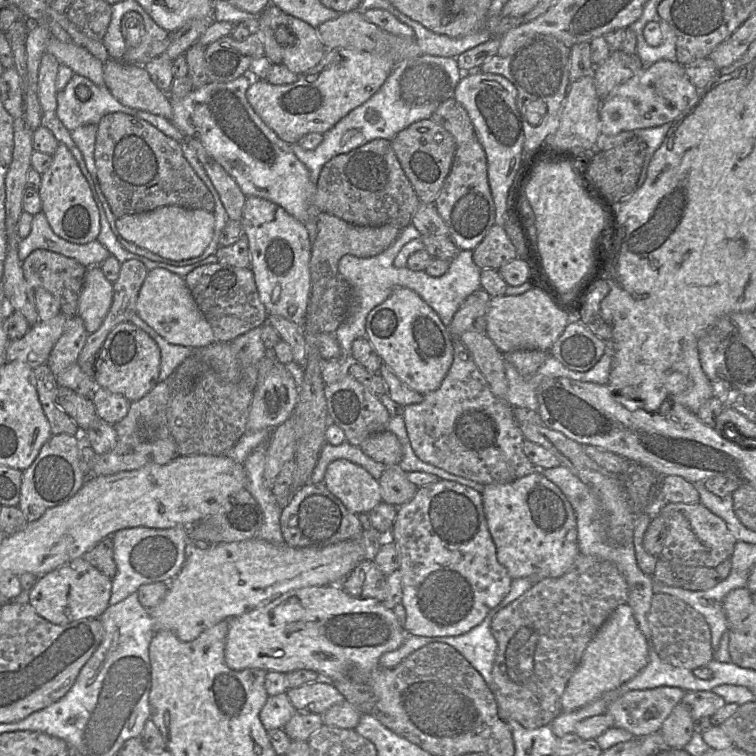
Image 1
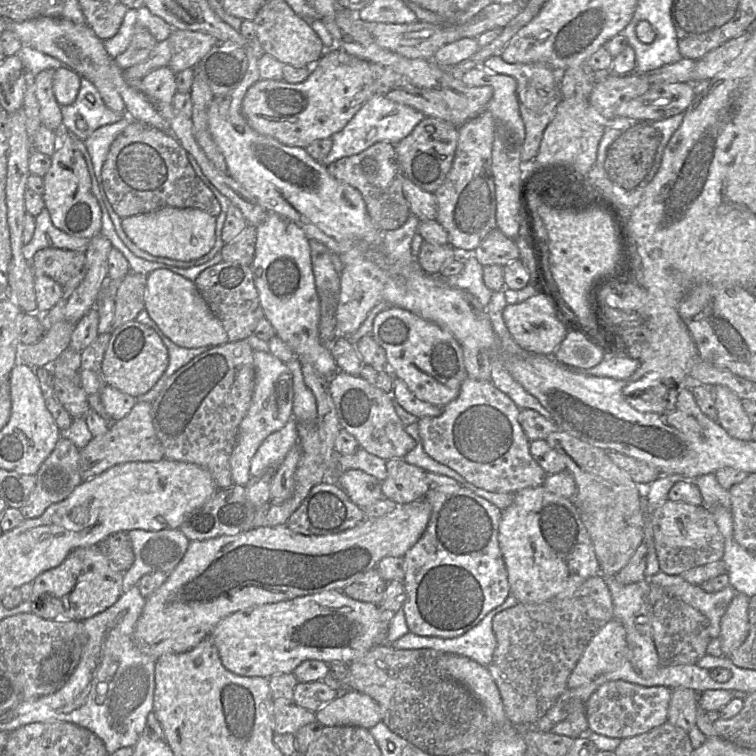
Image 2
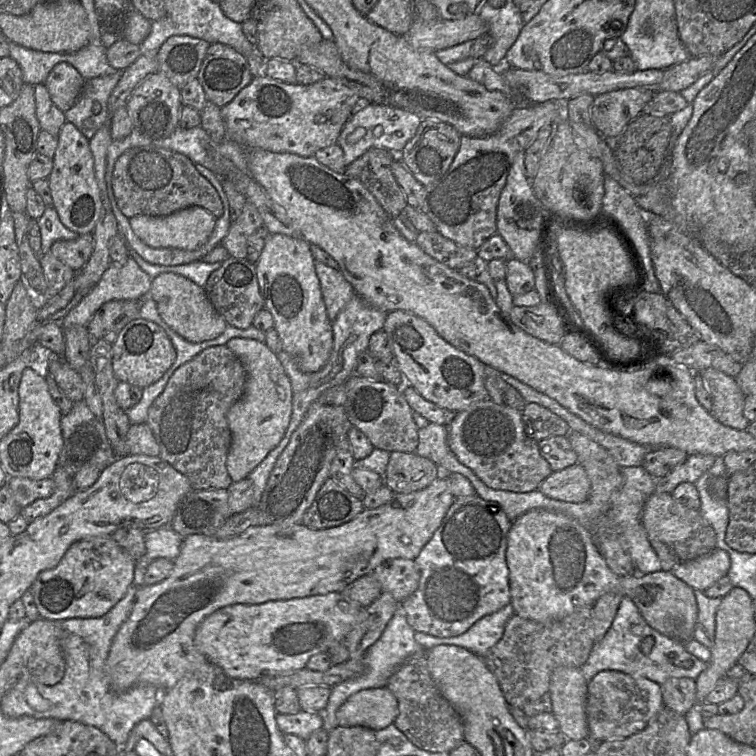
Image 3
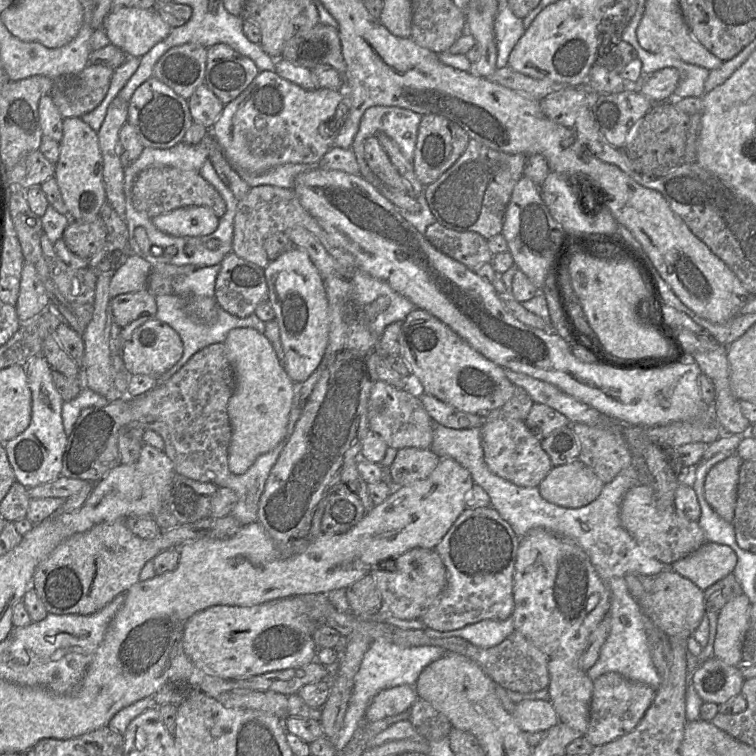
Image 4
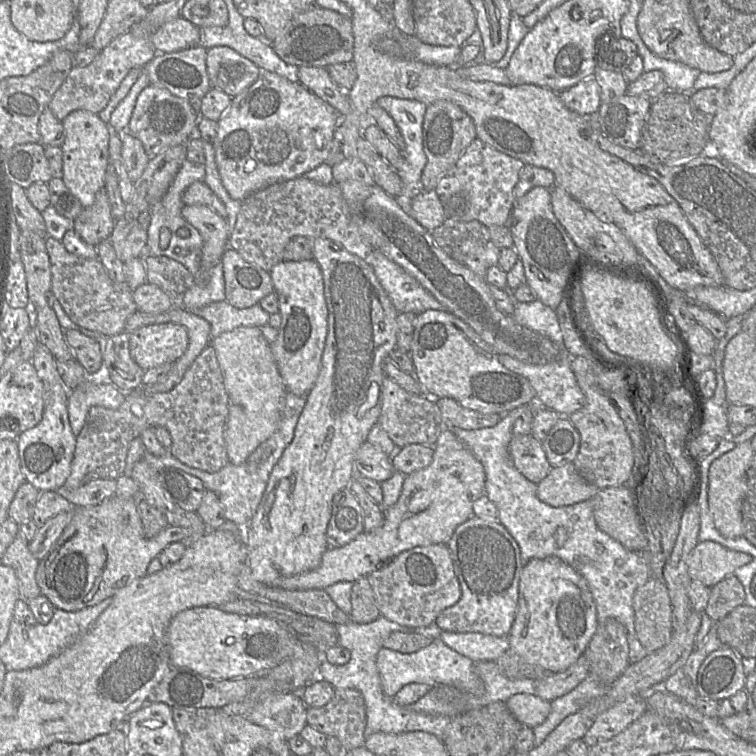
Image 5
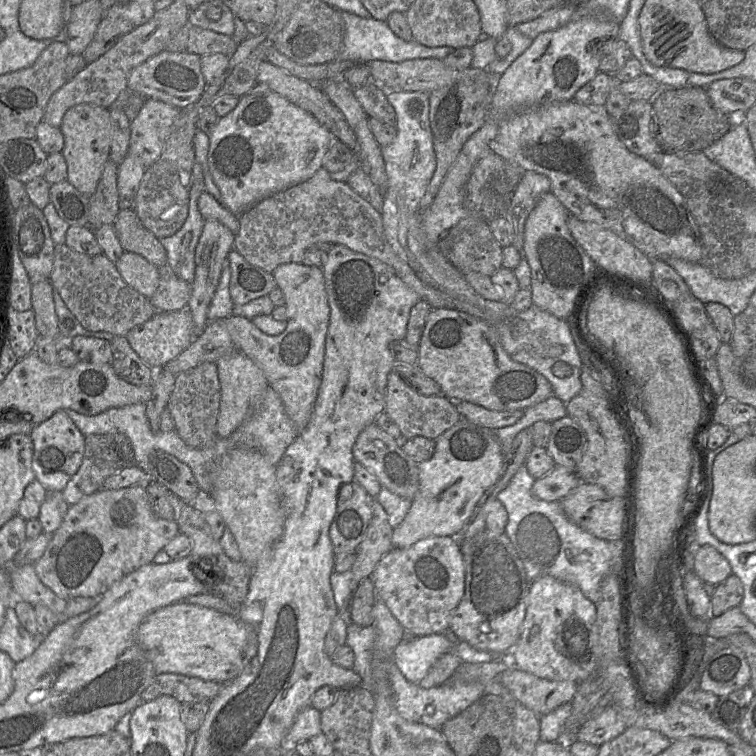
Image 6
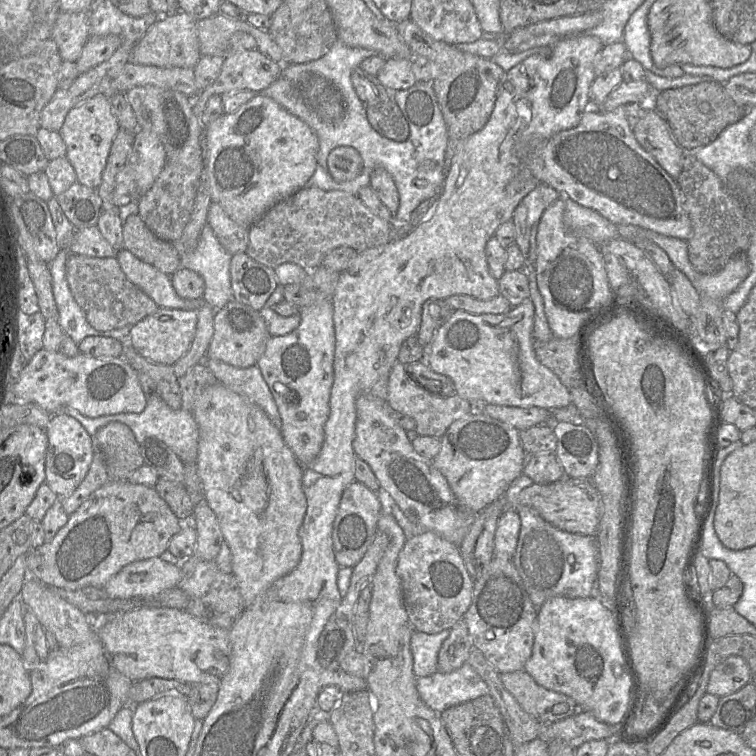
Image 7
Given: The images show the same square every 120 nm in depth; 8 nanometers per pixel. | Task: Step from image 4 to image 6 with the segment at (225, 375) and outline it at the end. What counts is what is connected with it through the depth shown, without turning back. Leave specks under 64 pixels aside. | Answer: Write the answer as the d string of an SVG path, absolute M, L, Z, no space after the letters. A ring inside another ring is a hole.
M203 362L176 376L173 392L167 408L175 422L175 430L181 439L196 449L206 449L219 438L217 422L221 403L221 385L215 362ZM92 434L85 437L85 451L82 464L69 480L63 496L70 505L103 489L105 480L124 467L114 436Z

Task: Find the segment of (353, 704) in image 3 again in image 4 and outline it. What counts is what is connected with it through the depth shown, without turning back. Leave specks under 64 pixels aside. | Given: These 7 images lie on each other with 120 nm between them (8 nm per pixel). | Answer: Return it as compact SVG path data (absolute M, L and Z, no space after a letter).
M400 685L380 691L373 697L365 712L365 722L376 722L395 716L410 709L417 700L417 692L412 685Z

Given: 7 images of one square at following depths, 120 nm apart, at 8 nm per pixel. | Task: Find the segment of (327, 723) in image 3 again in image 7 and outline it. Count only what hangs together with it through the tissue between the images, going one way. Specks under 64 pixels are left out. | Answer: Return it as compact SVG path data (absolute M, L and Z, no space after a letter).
M448 629L437 634L413 632L410 647L413 656L413 672L416 678L426 677L437 672L438 653L449 633Z

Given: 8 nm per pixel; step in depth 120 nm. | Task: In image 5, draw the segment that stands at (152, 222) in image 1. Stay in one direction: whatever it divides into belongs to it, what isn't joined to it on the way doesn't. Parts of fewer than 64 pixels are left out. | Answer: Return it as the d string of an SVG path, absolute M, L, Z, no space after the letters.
M185 205L181 213L203 238L200 268L194 276L194 282L199 286L205 286L210 281L211 270L221 262L225 250L229 247L228 224L207 206Z

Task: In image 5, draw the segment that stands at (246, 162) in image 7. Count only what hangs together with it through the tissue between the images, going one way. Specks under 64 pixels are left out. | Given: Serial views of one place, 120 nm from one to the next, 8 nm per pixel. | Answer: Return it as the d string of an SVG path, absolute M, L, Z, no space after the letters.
M261 72L258 79L239 95L217 122L214 150L222 183L229 195L238 201L269 185L302 177L326 159L332 148L334 129L339 123L339 113L292 75L286 72Z

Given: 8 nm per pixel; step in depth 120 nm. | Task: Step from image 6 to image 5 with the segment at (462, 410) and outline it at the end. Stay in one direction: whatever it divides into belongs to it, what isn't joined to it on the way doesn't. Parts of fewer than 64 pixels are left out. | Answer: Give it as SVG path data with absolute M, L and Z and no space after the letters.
M452 398L436 399L441 416L449 427L457 427L465 430L482 429L495 426L502 415L492 413L483 414L461 406Z

